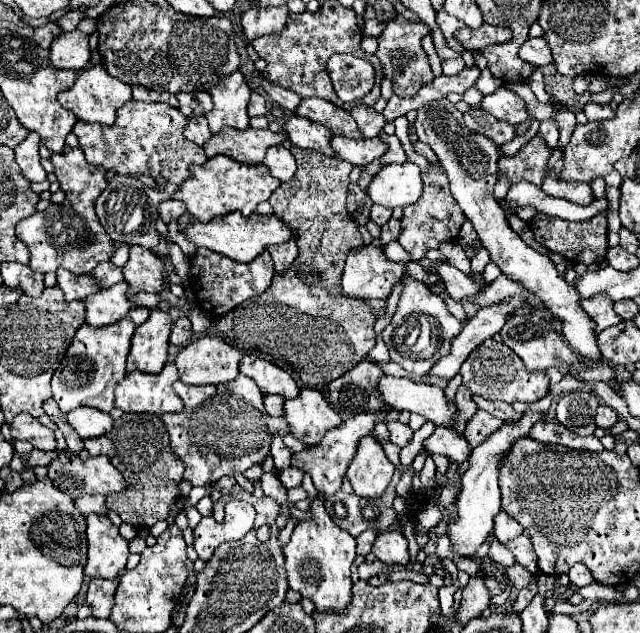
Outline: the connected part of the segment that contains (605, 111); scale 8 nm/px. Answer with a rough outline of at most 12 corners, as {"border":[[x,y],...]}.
{"border":[[594,102],[584,106],[588,120],[614,118],[610,106],[600,106]]}

